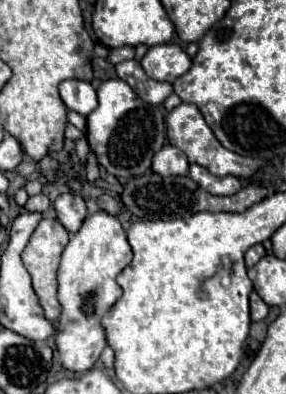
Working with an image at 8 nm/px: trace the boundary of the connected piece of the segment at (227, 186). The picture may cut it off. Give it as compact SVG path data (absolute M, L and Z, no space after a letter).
M190 165L190 177L192 177L202 189L206 189L210 195L230 197L230 195L238 193L240 187L242 187L238 177L232 177L232 175L216 177L216 175L212 175L210 171L202 169L200 165Z

